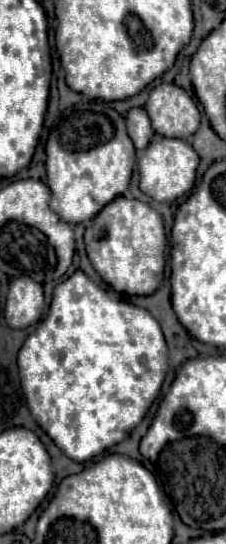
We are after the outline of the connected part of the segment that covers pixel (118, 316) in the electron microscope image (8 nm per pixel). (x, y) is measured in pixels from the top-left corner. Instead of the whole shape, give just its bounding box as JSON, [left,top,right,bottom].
[17,271,167,463]

